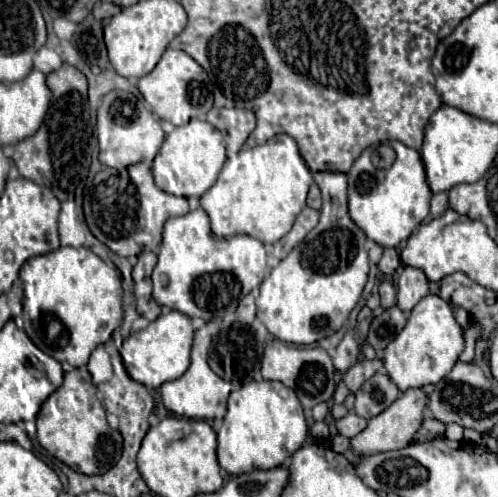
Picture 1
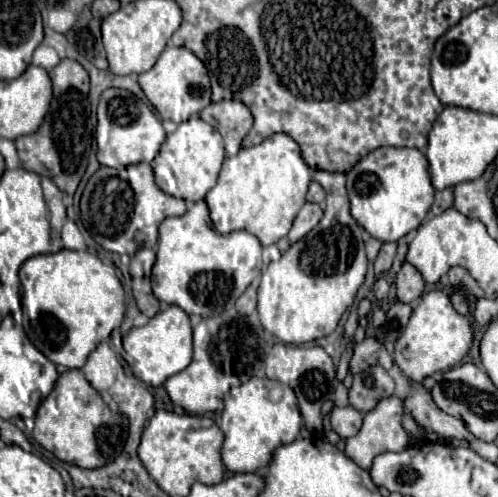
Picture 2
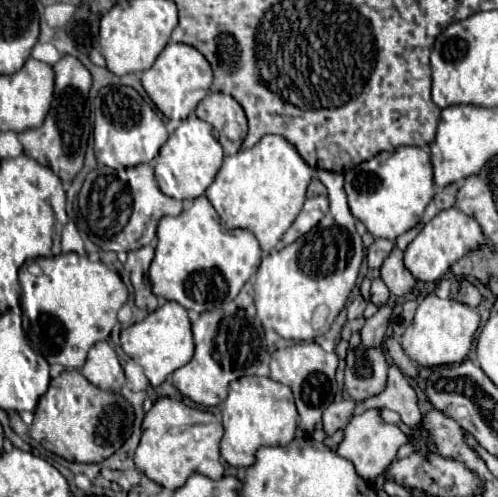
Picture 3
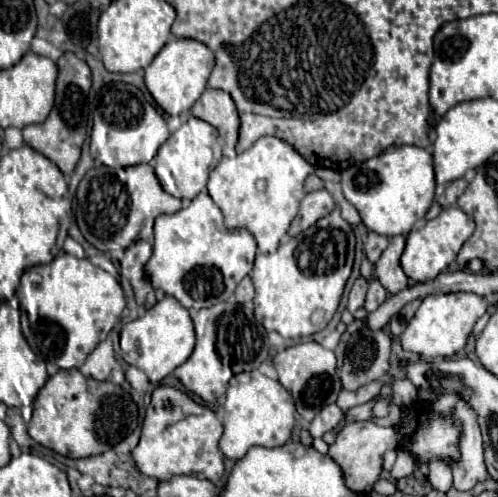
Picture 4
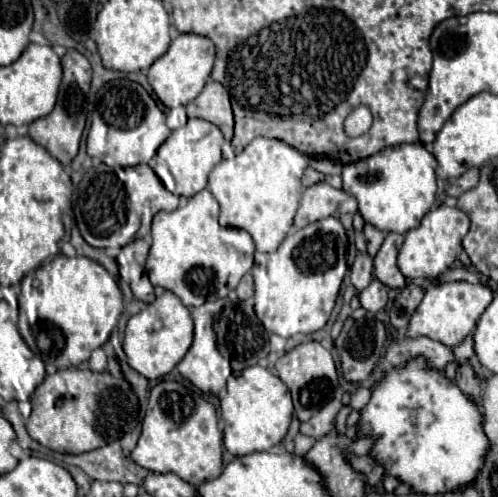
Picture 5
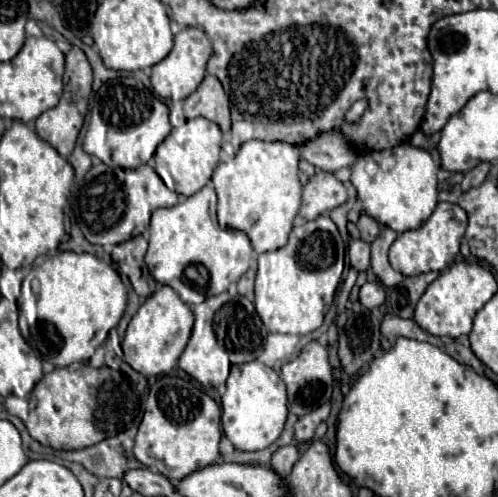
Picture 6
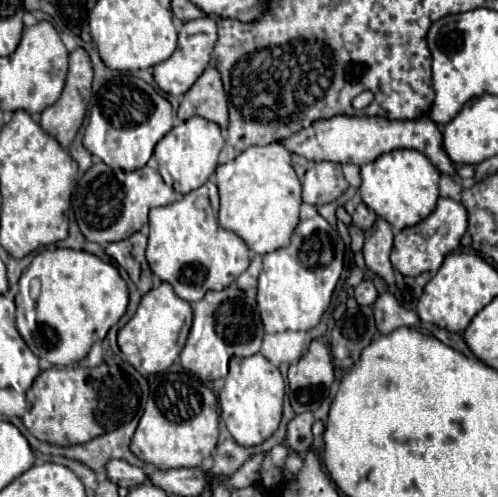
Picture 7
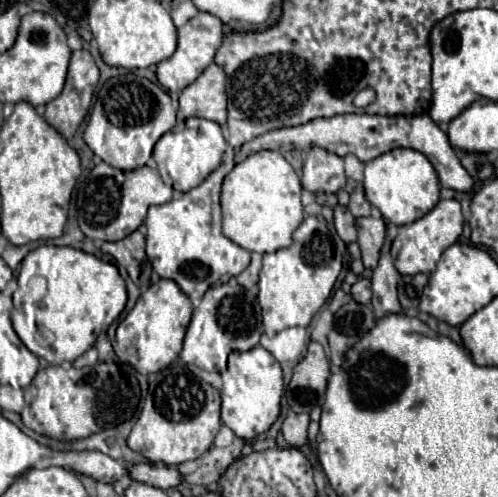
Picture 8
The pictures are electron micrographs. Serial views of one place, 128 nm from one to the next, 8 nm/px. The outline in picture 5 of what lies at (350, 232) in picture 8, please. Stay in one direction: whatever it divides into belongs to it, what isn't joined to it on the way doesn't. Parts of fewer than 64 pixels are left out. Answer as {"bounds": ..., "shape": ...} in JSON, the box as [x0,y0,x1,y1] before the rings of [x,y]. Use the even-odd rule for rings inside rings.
{"bounds":[350,252,372,292],"shape":[[[362,252],[356,254],[356,260],[350,268],[350,280],[358,292],[370,284],[370,280],[372,280],[372,258],[368,254],[362,254]]]}

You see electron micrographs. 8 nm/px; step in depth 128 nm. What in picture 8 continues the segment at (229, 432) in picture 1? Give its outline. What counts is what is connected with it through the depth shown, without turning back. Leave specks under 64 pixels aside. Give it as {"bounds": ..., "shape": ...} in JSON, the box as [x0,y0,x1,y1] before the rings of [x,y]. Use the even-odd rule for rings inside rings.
{"bounds":[210,344,284,440],"shape":[[[260,344],[248,352],[232,352],[227,368],[214,372],[214,383],[210,384],[222,394],[222,420],[238,438],[252,440],[264,434],[280,414],[280,398],[284,392],[282,368]]]}

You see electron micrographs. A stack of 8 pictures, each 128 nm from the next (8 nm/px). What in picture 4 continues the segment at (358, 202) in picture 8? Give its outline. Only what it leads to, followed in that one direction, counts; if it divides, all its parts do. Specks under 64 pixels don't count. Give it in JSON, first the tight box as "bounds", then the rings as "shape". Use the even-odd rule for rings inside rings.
{"bounds":[364,232,388,264],"shape":[[[368,232],[368,240],[364,244],[364,250],[366,250],[366,256],[368,256],[368,260],[372,264],[380,258],[380,254],[384,252],[386,246],[388,246],[388,238],[386,236],[380,236],[376,232]]]}

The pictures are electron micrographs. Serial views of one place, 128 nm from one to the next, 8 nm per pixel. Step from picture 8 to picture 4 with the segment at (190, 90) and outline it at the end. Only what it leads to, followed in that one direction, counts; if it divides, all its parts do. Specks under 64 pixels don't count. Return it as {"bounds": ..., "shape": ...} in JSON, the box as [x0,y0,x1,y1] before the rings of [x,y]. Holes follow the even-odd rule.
{"bounds":[190,88,240,148],"shape":[[[206,88],[204,94],[200,96],[200,100],[196,100],[196,104],[190,108],[190,112],[196,118],[218,128],[226,146],[234,148],[234,144],[238,140],[240,120],[238,120],[236,106],[234,106],[232,98],[228,96],[228,92]]]}

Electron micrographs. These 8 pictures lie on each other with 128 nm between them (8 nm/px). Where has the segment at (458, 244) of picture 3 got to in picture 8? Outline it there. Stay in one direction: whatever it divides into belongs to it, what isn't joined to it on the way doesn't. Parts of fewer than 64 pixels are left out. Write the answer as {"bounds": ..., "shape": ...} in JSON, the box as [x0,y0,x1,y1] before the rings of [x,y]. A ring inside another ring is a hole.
{"bounds":[392,200,464,276],"shape":[[[440,200],[436,208],[432,208],[432,212],[428,212],[420,220],[398,226],[398,234],[392,242],[392,260],[396,270],[400,274],[410,274],[410,276],[418,272],[424,272],[424,274],[434,272],[442,252],[460,238],[462,226],[464,226],[464,216],[458,200]]]}

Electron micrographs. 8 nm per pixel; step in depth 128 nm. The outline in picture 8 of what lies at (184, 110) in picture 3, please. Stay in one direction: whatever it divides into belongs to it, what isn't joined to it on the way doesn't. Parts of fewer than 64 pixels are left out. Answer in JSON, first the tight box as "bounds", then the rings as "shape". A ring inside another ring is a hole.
{"bounds":[156,12,224,92],"shape":[[[198,12],[188,24],[178,28],[176,52],[168,60],[162,60],[156,68],[156,76],[158,76],[160,84],[170,92],[178,92],[178,90],[186,88],[188,84],[192,84],[200,76],[200,72],[204,72],[204,68],[208,68],[214,62],[216,48],[220,48],[222,36],[224,36],[222,28],[224,28],[224,24],[208,12]]]}

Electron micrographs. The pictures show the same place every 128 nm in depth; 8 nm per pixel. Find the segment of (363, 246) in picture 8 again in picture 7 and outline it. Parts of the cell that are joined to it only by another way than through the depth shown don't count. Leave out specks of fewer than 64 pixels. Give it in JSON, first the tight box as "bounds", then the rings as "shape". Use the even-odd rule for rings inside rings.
{"bounds":[362,218,394,286],"shape":[[[378,218],[376,224],[366,232],[362,252],[364,252],[366,268],[392,286],[394,268],[390,264],[390,250],[392,250],[392,228],[386,220]]]}

